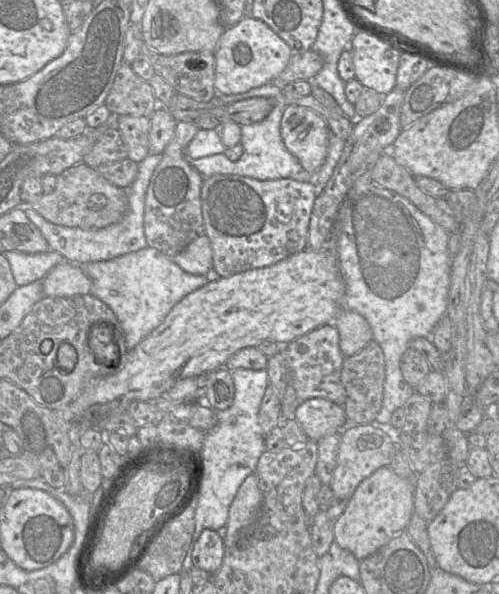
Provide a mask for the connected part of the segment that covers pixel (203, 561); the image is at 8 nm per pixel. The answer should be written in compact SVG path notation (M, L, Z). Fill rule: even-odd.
M216 530L202 531L192 552L193 566L214 575L220 569L224 558L225 546Z

